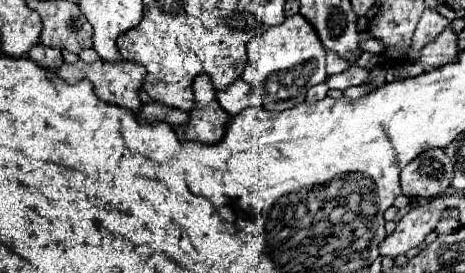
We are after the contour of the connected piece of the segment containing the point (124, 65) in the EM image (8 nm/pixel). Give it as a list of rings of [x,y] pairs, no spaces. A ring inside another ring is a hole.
[[[97,60],[93,64],[87,64],[87,62],[77,62],[77,64],[67,64],[63,62],[59,68],[57,68],[57,74],[61,78],[65,78],[67,82],[77,82],[77,80],[91,80],[93,82],[93,88],[95,88],[95,94],[107,102],[107,104],[117,104],[117,106],[123,106],[123,108],[129,108],[133,112],[139,110],[141,106],[141,100],[139,100],[139,94],[137,90],[141,88],[141,82],[145,78],[145,68],[139,64],[139,62],[131,62],[131,60],[119,60],[119,62],[105,62],[105,60]]]

